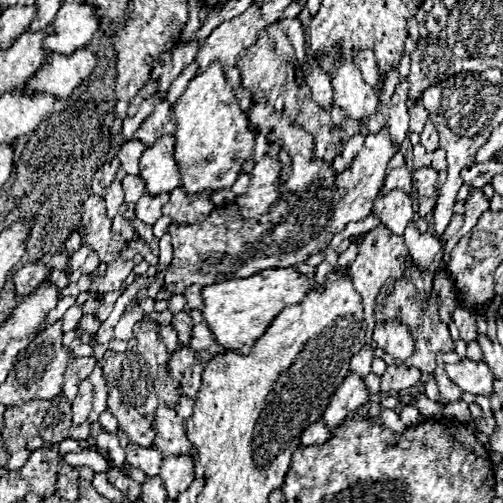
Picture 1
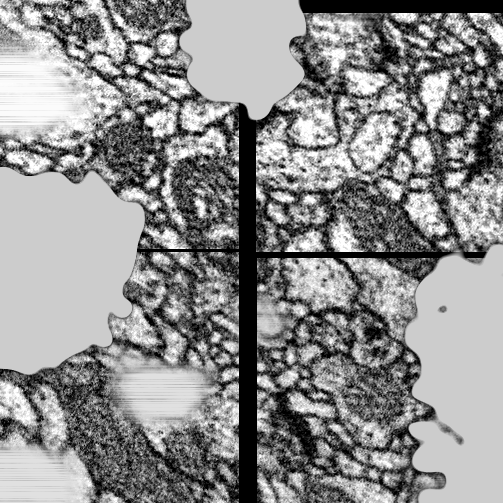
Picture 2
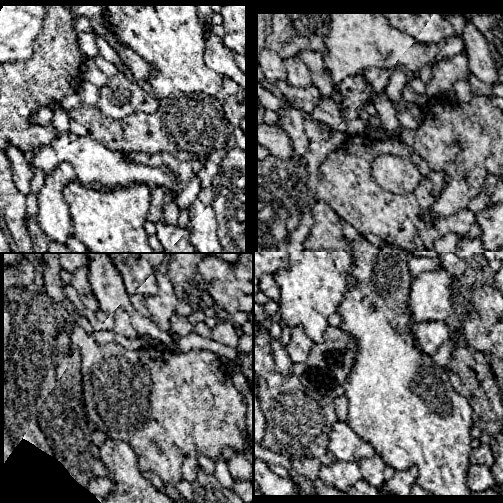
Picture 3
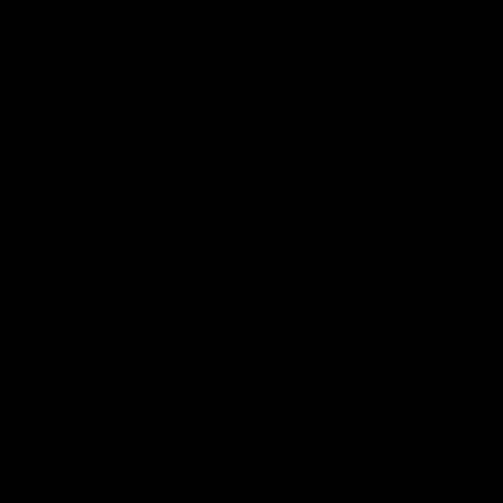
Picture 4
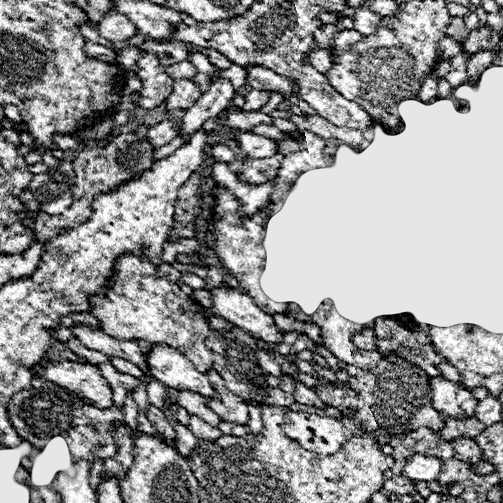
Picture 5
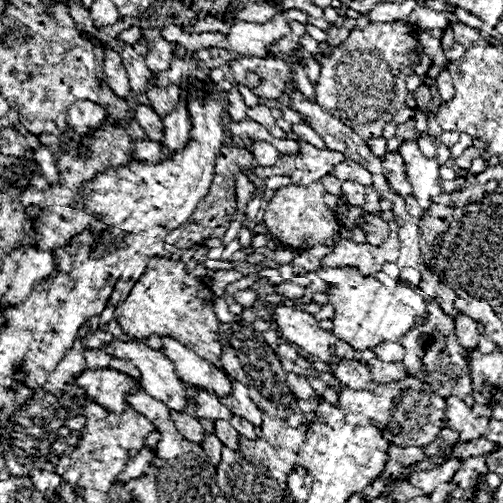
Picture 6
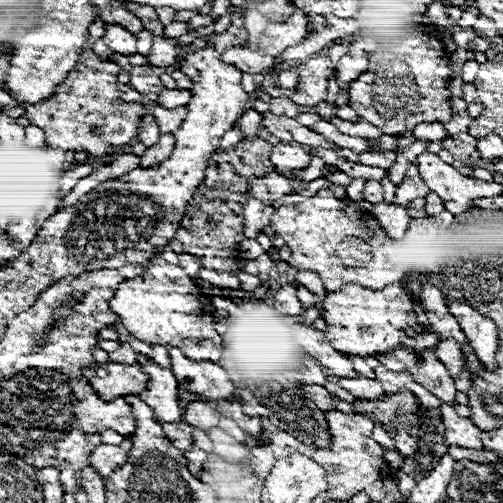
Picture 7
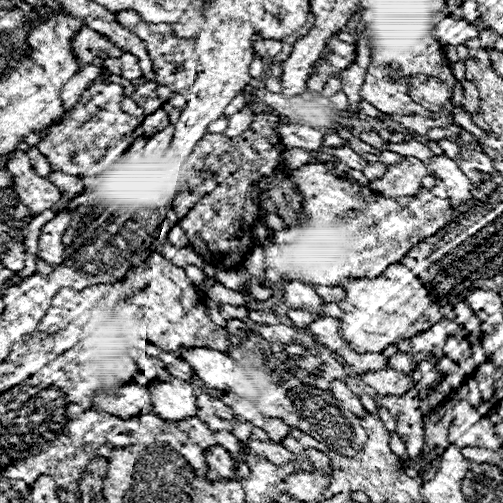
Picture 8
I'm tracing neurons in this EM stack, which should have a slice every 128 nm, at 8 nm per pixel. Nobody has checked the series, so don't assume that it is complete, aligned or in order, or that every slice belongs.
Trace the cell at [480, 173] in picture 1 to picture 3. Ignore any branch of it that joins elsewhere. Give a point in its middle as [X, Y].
[355, 92]

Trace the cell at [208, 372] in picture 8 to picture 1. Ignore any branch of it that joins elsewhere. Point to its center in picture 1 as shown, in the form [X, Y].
[159, 176]

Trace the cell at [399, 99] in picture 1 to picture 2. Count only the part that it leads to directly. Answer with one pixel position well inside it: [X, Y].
[180, 88]

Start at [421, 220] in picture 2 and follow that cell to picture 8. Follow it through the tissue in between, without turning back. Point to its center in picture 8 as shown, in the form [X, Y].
[500, 343]

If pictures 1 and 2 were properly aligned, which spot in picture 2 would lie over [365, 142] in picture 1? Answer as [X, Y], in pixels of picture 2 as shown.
[146, 114]

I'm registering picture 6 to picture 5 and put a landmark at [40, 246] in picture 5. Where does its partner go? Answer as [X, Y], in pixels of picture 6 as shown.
[54, 241]

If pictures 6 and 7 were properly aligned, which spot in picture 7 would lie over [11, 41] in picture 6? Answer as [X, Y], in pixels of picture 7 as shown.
[17, 61]

